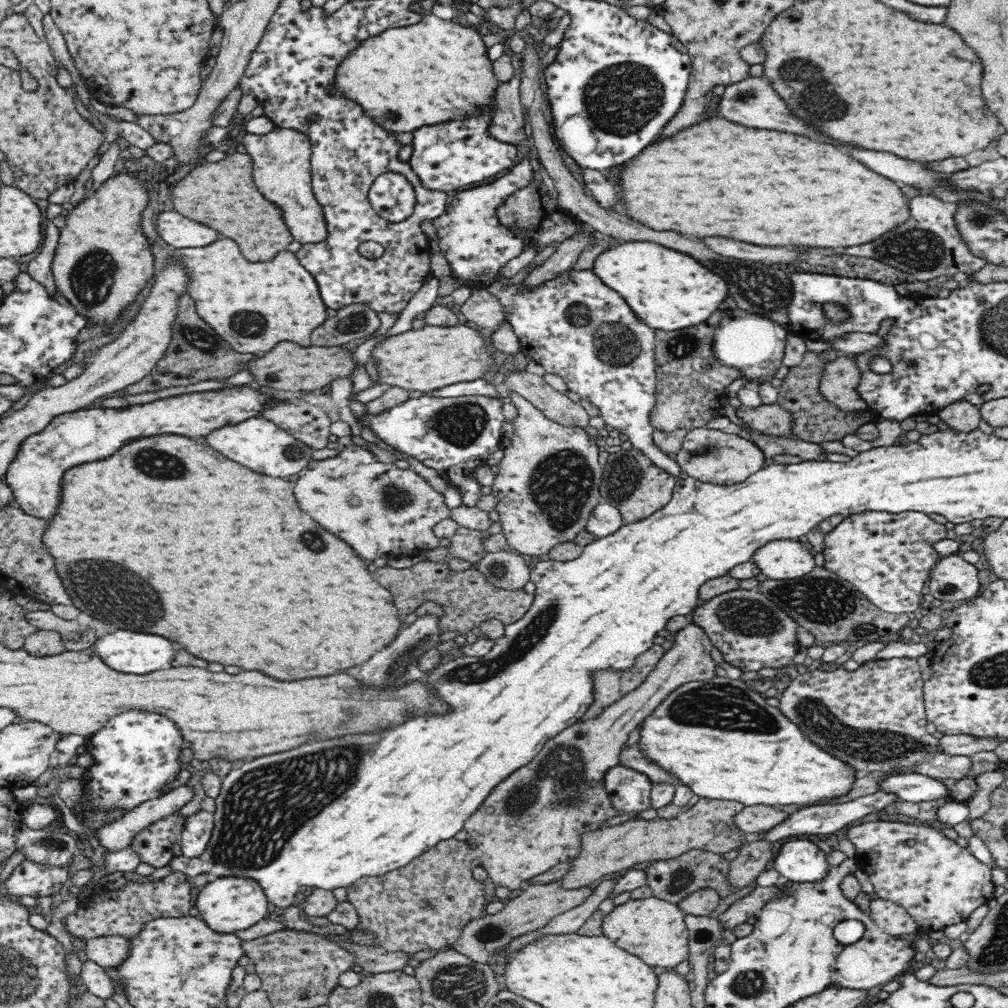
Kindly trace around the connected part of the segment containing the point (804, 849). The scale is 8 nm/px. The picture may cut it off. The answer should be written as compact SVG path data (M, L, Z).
M794 839L782 844L773 858L773 868L783 880L818 882L828 874L828 855L809 839Z

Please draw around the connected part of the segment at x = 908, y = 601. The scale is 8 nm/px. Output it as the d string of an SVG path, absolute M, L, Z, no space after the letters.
M864 510L844 517L832 530L824 535L823 567L836 574L838 578L854 585L874 606L890 614L908 614L920 608L920 598L926 582L931 577L932 569L940 560L934 550L934 544L946 539L946 529L943 524L932 522L926 514L904 512L904 514L890 514L890 512L872 512Z

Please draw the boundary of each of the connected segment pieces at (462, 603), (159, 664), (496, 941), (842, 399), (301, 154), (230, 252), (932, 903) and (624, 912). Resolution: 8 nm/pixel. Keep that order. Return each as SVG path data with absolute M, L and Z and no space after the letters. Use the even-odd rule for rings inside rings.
M419 561L407 568L393 568L389 565L376 567L372 572L372 580L382 584L394 598L396 616L400 621L414 614L424 602L435 602L443 606L444 614L439 618L442 625L441 632L457 632L458 635L467 635L481 622L498 619L505 625L516 622L527 612L533 601L533 594L520 590L500 590L492 588L484 580L476 567L466 569L455 575L448 575L448 563Z
M118 629L115 632L97 637L94 642L96 654L104 661L106 666L124 674L148 674L154 670L170 668L174 658L174 646L170 640L160 638L156 634L144 634L129 630Z
M558 882L543 886L524 887L524 892L510 899L498 913L469 920L468 924L462 927L460 936L451 944L450 948L471 958L474 962L486 963L496 948L508 945L520 934L526 934L546 926L555 916L580 906L592 892L594 892L594 885L579 890L562 890Z
M841 354L836 360L825 364L820 373L818 393L826 403L844 413L866 409L866 403L856 395L860 369L856 368L853 355Z
M274 127L266 135L246 131L241 143L252 159L252 180L258 192L280 210L280 216L288 226L294 242L300 242L301 245L320 242L325 237L325 222L322 209L311 189L308 137L295 130Z
M228 238L208 243L208 246L171 248L166 252L168 265L182 268L188 277L186 293L194 301L196 314L236 352L264 352L278 340L310 346L310 332L327 319L314 277L298 264L293 252L278 252L266 262L248 262ZM238 308L258 312L258 316L246 318L252 324L246 328L240 326L240 330ZM260 316L266 324L260 322Z
M879 820L850 827L847 838L856 846L854 859L868 873L876 896L901 906L913 918L918 931L938 932L951 924L965 922L971 912L994 898L995 885L991 878L993 867L976 859L966 847L960 847L954 840L939 833L938 829L926 824L916 826L907 820L903 824ZM906 840L914 840L915 843L913 846L905 845Z
M654 895L636 900L631 898L614 906L611 912L603 917L601 928L603 935L616 946L658 970L676 967L689 956L687 928L683 916L683 910L680 910L678 905Z

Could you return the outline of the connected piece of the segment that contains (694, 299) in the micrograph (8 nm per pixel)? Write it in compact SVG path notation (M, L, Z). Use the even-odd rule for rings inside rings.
M622 242L596 257L592 273L614 290L648 328L674 331L700 324L726 298L726 284L690 254L668 250L656 242Z

